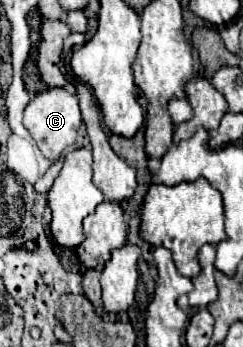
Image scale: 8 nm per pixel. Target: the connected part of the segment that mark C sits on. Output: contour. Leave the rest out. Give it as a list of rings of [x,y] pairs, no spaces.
[[[47,88],[45,92],[37,94],[25,108],[23,112],[23,124],[31,132],[33,140],[41,148],[43,156],[51,162],[55,162],[69,146],[75,144],[77,140],[77,130],[83,124],[81,120],[81,110],[79,102],[73,94],[69,94],[63,88]]]

